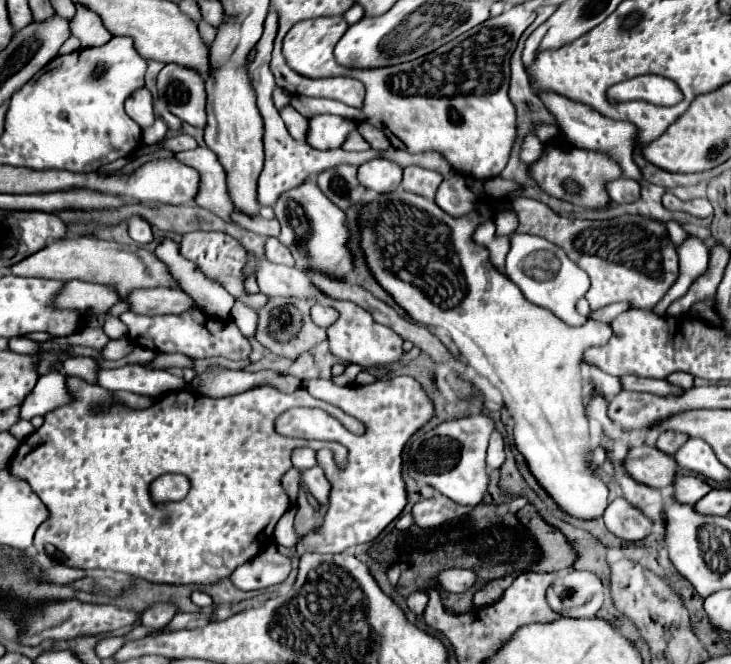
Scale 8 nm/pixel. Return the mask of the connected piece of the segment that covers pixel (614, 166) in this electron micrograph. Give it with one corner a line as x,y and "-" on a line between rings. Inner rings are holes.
546,144
546,148
542,150
540,158
534,160
534,164
528,166
528,174
532,176
532,180
550,196
582,206
582,208
604,208
610,202
610,196
606,194
606,182
614,180
614,178
622,178
622,168
620,164
610,158
608,154
600,154
600,152
592,152
592,150
584,150
584,148
562,148
560,144
-
566,178
574,178
580,186
582,186
582,194
580,196
570,196
564,188
562,182

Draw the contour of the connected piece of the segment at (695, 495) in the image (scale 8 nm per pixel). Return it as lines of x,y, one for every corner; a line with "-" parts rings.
680,476
672,484
672,498
678,498
678,502
682,504
696,504
708,492
710,486
696,476

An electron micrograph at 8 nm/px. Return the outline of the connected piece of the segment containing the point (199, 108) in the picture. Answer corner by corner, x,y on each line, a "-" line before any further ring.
166,64
156,80
158,96
166,108
190,126
206,126
206,92
202,78
188,68

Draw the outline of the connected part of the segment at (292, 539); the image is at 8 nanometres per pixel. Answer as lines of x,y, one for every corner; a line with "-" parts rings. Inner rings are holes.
294,508
286,510
286,514
280,518
280,522
278,522
276,528
274,528
274,540
276,540
278,544
282,544
282,546
296,546
296,542
300,540
300,538
296,536
296,532
294,532
294,526
292,526
294,514
296,514

